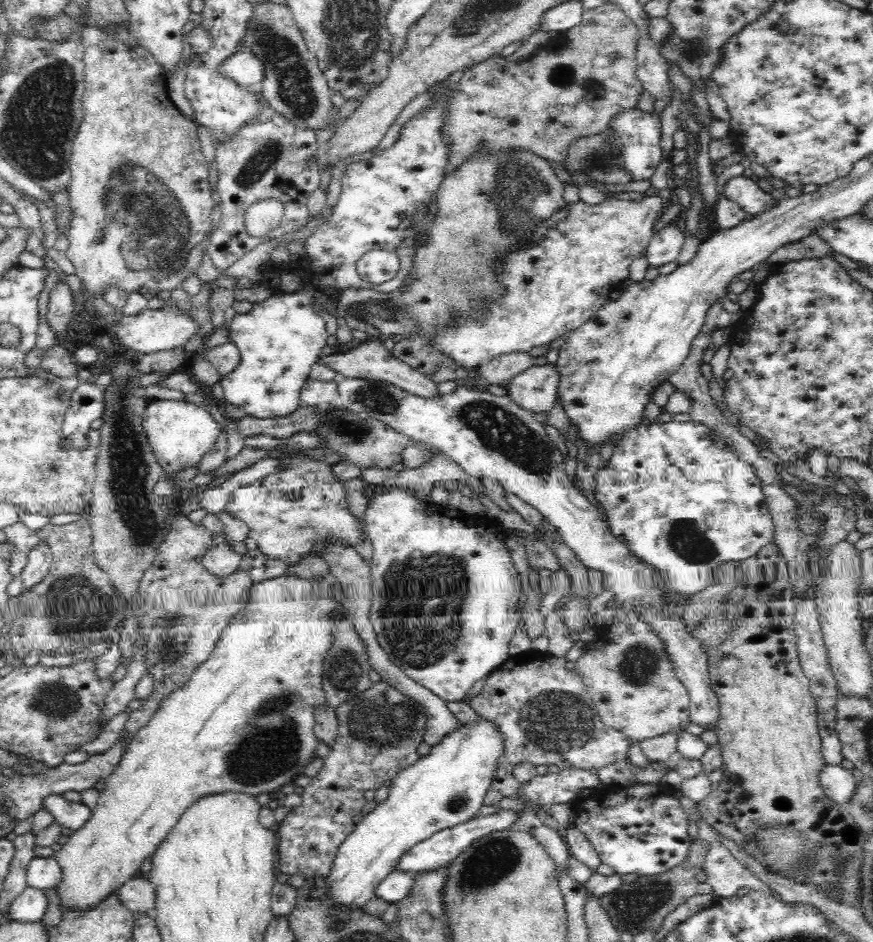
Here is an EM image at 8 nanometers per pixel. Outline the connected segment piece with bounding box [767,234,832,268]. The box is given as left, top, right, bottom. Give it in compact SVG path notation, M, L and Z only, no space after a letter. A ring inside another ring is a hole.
M810 234L803 236L800 240L795 240L793 243L781 246L767 258L767 262L775 268L778 263L786 264L792 260L820 258L829 256L829 252L832 250L825 242L817 238L815 234Z

